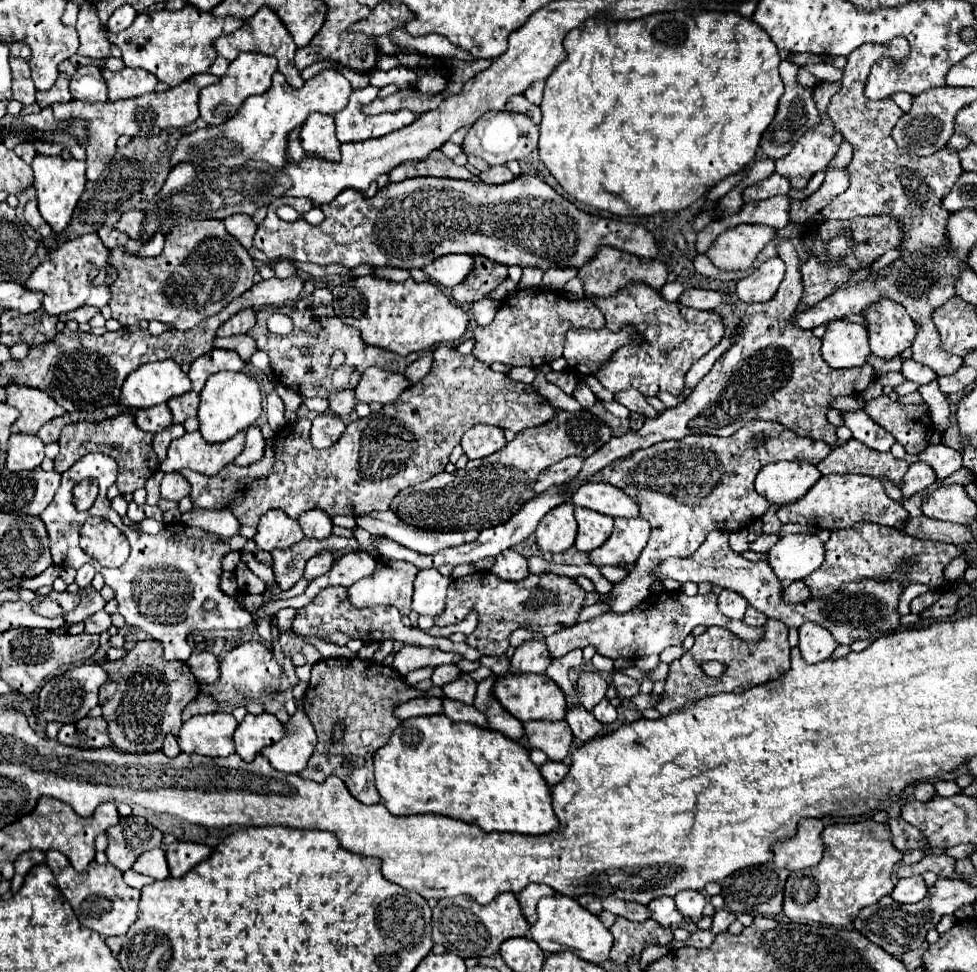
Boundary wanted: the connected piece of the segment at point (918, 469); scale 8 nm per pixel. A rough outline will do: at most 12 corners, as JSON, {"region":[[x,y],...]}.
{"region":[[912,462],[902,478],[902,494],[910,498],[936,480],[932,466]]}

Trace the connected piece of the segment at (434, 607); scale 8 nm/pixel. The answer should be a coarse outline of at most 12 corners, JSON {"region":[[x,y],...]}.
{"region":[[418,570],[412,610],[438,616],[450,578]]}

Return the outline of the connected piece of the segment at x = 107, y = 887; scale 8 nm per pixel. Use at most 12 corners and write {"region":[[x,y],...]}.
{"region":[[46,852],[58,888],[80,924],[102,938],[124,936],[140,890],[116,866],[76,872]]}

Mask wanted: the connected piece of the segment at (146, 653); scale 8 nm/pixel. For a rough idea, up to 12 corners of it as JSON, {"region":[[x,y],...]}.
{"region":[[158,640],[106,660],[100,706],[118,750],[162,750],[200,694]]}

